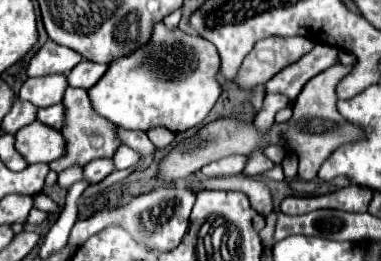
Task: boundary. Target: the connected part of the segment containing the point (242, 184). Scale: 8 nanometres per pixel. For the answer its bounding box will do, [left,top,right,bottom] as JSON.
[195,175,273,215]

